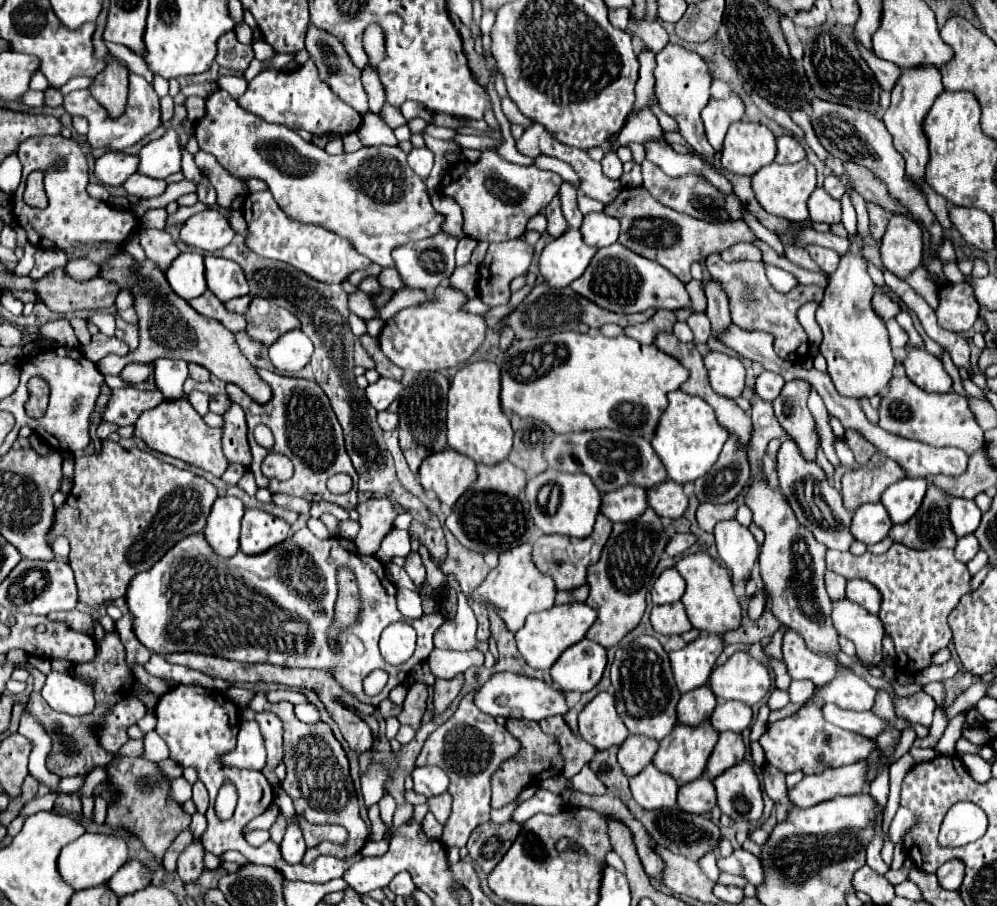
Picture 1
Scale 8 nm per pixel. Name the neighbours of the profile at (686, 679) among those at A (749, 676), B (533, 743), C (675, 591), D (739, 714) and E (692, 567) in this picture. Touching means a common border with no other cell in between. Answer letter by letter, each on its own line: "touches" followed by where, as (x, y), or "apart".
A: touches (709, 675)
B: apart
C: apart
D: apart
E: touches (711, 634)

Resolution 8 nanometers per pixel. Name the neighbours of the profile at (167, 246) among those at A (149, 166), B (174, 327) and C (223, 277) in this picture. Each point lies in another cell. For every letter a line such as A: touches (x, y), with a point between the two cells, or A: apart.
A: apart
B: touches (157, 264)
C: apart

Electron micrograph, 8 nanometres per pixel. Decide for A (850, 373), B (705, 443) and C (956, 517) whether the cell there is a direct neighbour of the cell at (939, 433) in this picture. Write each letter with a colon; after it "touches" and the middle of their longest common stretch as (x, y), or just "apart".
A: touches (887, 386)
B: apart
C: apart

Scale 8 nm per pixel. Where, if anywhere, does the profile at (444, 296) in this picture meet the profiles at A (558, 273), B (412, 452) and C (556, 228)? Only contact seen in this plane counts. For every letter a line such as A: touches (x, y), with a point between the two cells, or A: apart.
A: apart
B: touches (425, 370)
C: apart

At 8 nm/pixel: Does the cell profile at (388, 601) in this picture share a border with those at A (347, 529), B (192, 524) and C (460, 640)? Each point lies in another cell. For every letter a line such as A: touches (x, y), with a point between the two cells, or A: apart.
A: touches (346, 538)
B: touches (159, 560)
C: touches (434, 634)

